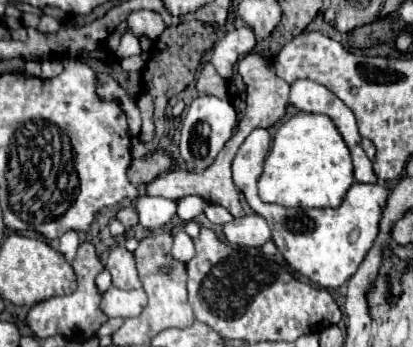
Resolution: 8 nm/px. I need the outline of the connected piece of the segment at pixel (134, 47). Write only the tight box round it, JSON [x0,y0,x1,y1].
[116,31,140,59]

